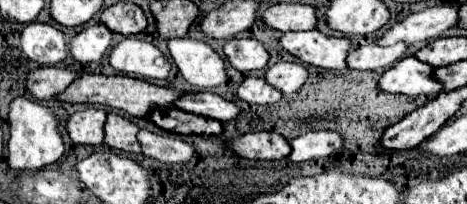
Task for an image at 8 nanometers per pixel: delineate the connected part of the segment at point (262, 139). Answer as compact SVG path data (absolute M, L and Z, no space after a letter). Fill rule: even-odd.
M260 131L246 133L236 139L228 139L228 147L246 159L286 159L290 155L290 143L276 133Z

